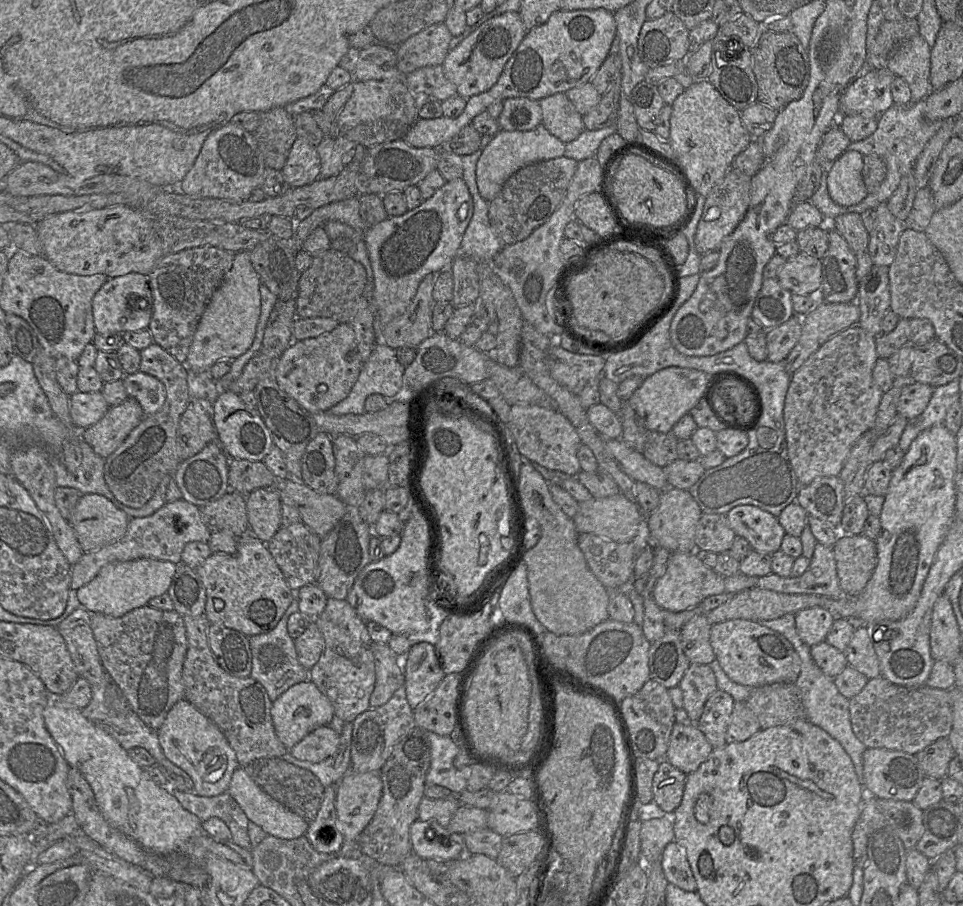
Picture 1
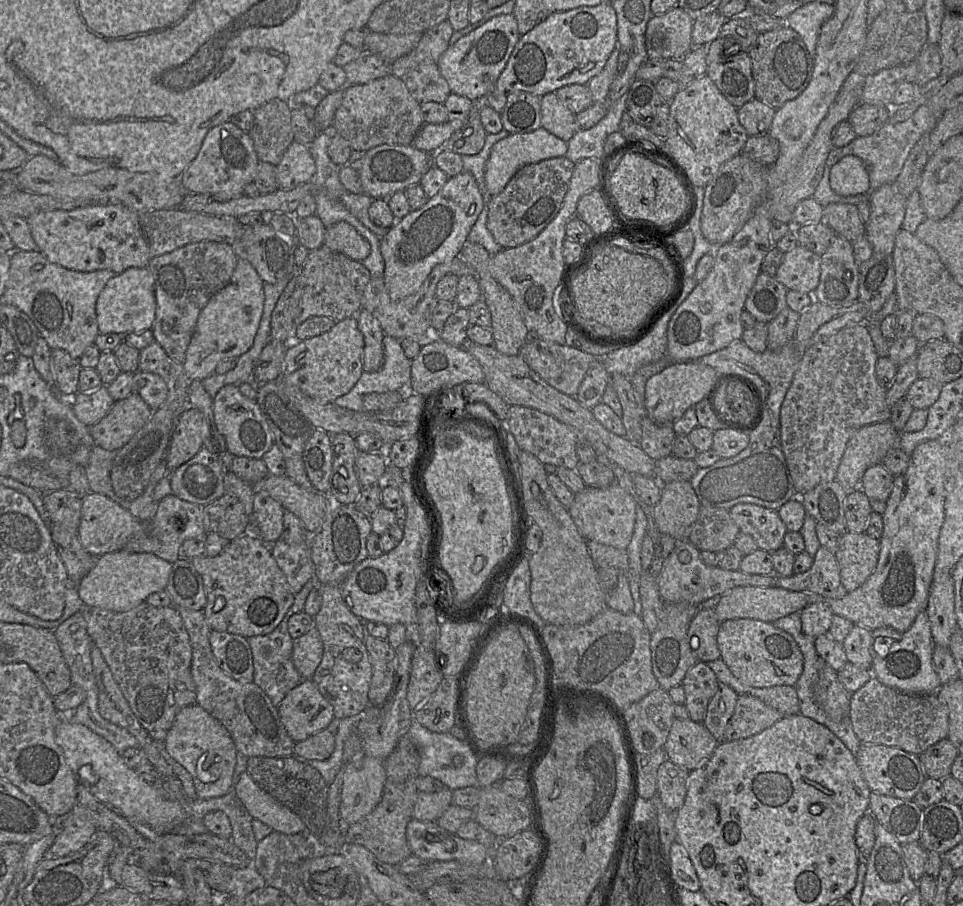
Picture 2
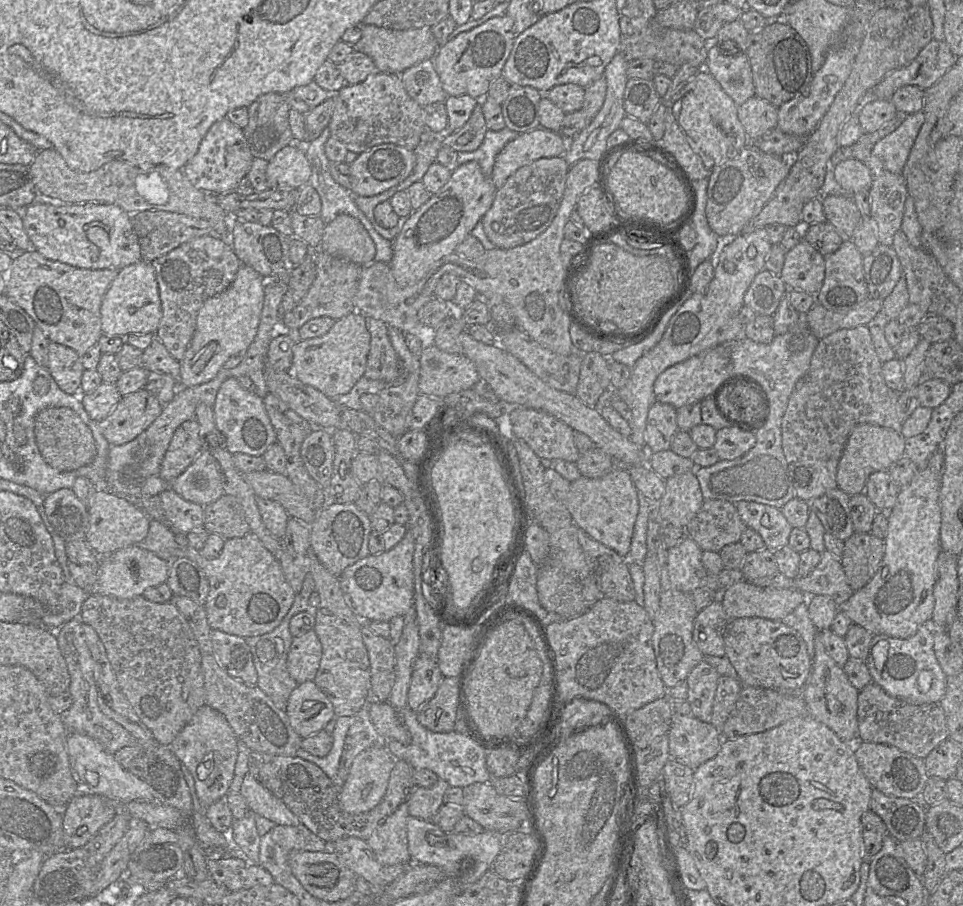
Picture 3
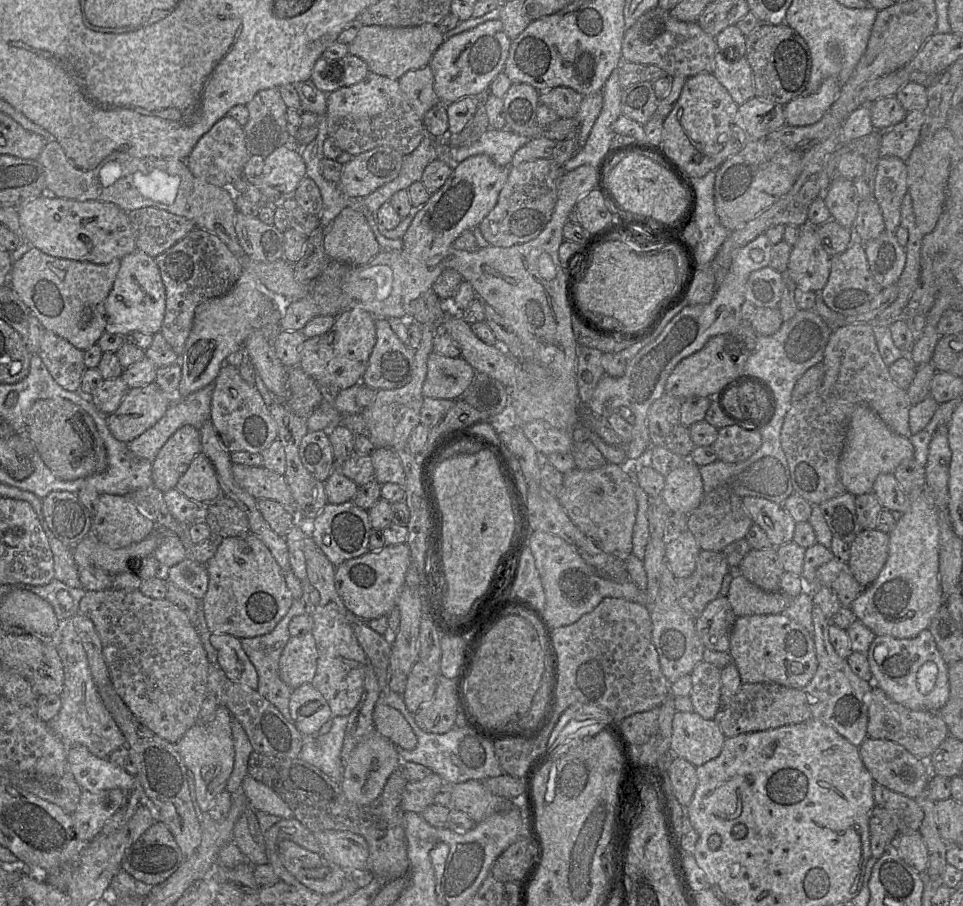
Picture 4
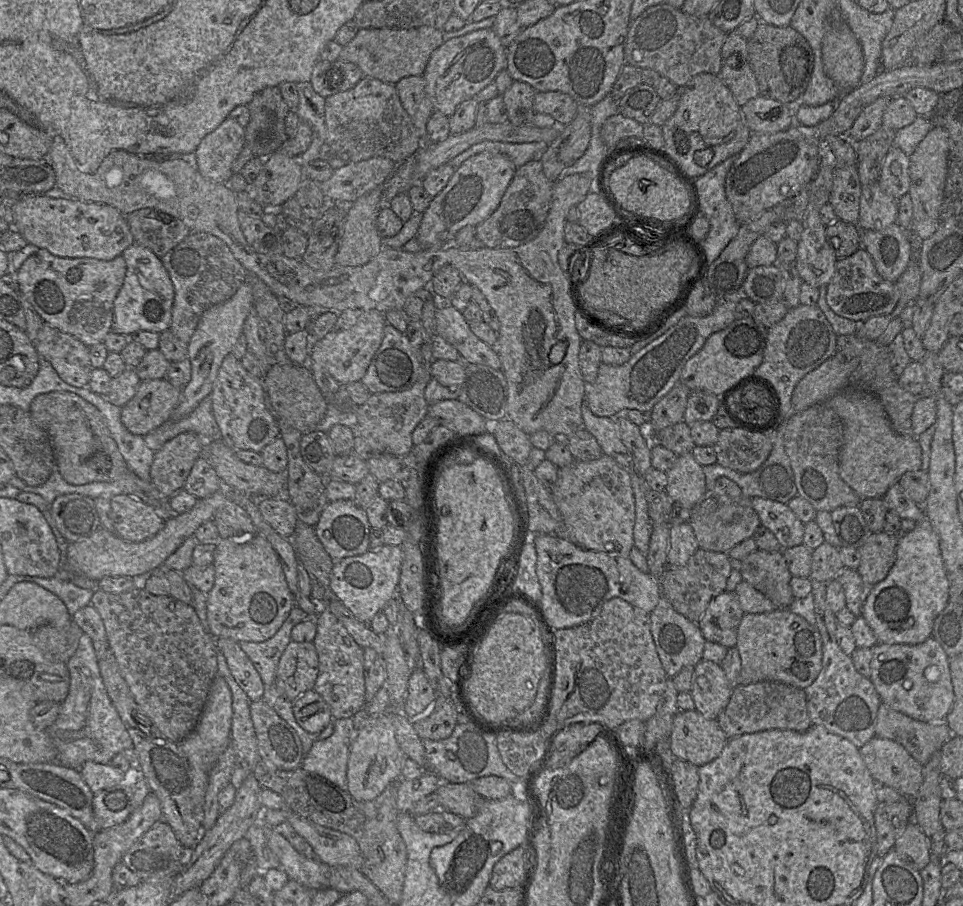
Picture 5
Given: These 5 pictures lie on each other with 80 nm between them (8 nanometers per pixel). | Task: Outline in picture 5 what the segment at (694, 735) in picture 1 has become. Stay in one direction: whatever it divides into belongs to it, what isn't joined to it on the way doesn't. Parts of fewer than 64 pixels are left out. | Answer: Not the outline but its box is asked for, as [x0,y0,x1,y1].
[670,710,727,767]

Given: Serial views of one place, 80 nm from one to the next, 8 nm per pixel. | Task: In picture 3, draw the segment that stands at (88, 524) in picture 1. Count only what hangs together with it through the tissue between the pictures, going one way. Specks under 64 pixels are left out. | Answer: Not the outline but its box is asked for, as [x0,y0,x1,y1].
[85,490,151,557]

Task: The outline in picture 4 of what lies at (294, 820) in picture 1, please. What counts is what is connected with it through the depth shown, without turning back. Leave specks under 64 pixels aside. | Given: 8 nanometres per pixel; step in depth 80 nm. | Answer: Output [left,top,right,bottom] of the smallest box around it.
[241,775,294,819]

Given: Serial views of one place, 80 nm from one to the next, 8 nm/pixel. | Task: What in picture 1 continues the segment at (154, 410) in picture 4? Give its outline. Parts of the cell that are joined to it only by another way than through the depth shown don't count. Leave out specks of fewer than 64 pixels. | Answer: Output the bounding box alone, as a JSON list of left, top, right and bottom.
[80,398,144,458]

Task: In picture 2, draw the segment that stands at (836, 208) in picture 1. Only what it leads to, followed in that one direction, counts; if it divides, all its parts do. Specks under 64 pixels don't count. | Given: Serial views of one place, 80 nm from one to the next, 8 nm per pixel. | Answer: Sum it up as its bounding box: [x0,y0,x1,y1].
[813,103,938,207]

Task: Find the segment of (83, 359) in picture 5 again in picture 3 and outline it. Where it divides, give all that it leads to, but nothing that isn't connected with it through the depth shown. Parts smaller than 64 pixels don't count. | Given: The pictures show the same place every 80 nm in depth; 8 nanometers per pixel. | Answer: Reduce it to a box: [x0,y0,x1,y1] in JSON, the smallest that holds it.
[47,342,85,394]

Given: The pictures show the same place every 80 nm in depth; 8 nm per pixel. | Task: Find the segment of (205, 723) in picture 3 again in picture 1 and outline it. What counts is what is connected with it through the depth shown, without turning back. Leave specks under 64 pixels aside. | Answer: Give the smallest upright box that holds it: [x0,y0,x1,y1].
[157,699,238,797]

